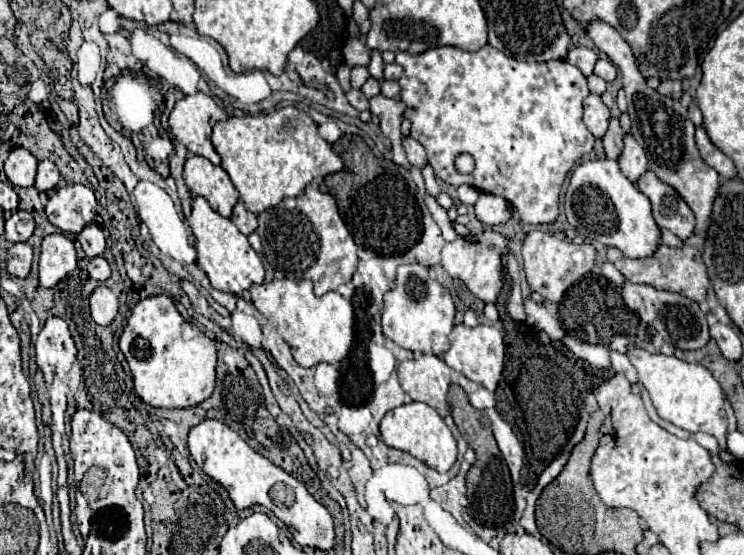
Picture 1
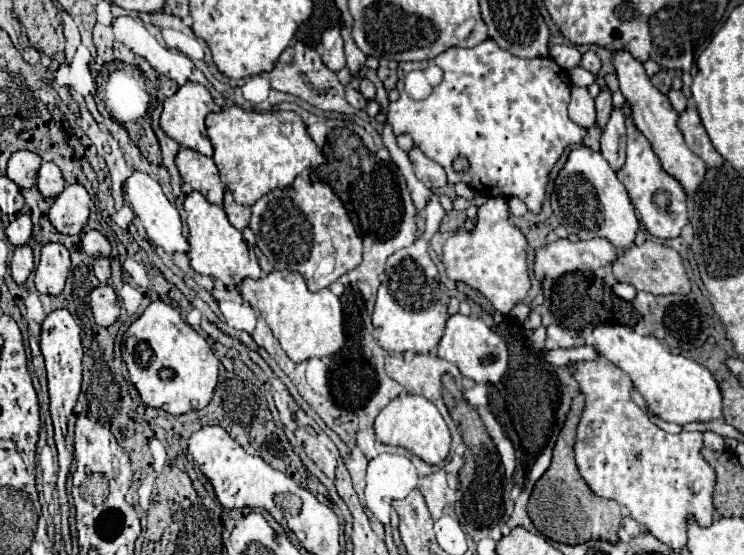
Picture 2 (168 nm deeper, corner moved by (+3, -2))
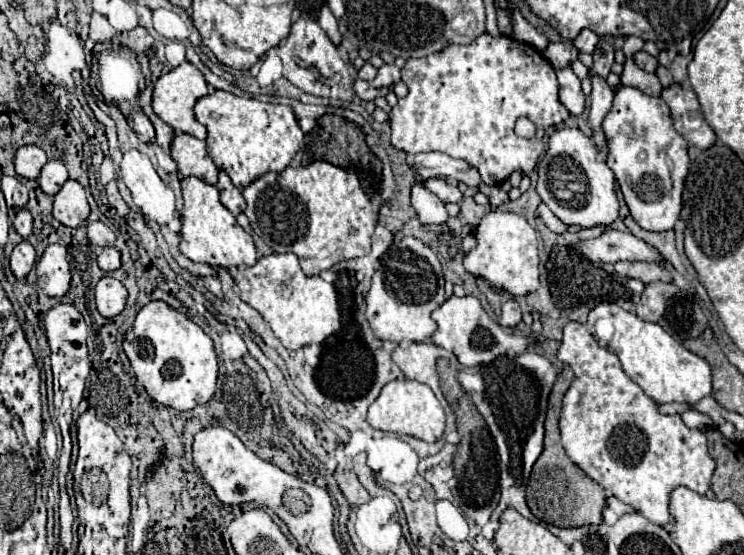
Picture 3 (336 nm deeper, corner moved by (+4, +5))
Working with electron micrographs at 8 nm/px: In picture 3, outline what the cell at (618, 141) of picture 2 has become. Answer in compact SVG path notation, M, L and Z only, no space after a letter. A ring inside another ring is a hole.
M596 75L592 77L592 95L590 95L590 127L592 127L592 139L598 147L598 151L608 153L606 149L606 133L602 133L602 117L606 117L606 113L612 109L612 101L614 101L614 91L608 87L608 83Z

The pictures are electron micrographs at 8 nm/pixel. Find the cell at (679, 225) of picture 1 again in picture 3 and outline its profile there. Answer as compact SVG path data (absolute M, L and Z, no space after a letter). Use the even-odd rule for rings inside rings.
M620 87L614 97L614 105L610 113L606 115L602 123L606 137L608 137L608 159L606 165L614 171L618 185L624 193L624 199L628 203L628 209L636 223L646 231L668 231L674 227L674 223L680 219L682 209L682 189L690 165L688 157L688 143L676 133L670 117L668 105L662 101L662 97L650 97L642 93L636 87Z

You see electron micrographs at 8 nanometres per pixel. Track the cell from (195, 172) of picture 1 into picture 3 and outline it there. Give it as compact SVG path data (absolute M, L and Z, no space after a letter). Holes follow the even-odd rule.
M178 133L172 141L172 159L176 161L178 171L184 177L194 175L206 181L208 185L218 183L218 169L214 161L208 157L204 141L186 133Z

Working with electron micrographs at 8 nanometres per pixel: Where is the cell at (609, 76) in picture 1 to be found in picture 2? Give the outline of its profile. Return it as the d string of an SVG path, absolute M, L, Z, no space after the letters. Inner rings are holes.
M589 50L589 52L585 52L585 54L581 56L581 62L579 62L579 66L581 66L581 68L585 68L585 70L589 70L591 74L597 74L597 72L601 70L599 56L597 56L593 50Z

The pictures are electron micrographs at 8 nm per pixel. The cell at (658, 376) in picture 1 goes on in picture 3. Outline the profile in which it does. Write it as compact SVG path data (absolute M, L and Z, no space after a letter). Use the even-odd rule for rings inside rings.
M600 303L590 311L586 329L596 337L600 347L618 355L624 373L656 403L694 405L712 395L710 365L702 357L676 343L660 325L642 321L638 315L632 315L614 303Z

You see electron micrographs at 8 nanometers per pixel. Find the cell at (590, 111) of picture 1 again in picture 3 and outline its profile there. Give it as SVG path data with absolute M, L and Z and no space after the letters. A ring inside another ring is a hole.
M560 69L558 73L558 83L560 83L560 103L572 113L572 115L582 115L586 107L586 95L582 93L580 79L574 75L574 71Z

